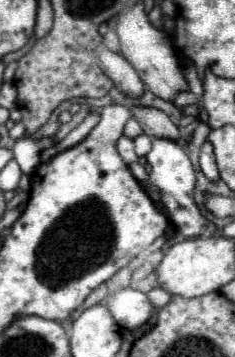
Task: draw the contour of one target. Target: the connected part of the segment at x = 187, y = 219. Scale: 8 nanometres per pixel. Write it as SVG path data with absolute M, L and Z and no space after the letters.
M155 138L153 148L147 154L147 164L149 164L151 170L149 170L147 180L141 182L141 186L143 186L143 190L147 194L151 194L151 188L159 190L161 204L169 212L169 220L175 224L179 234L183 234L185 238L195 238L195 236L203 236L203 234L209 234L209 236L219 234L217 226L201 214L201 208L197 206L197 202L193 198L197 178L195 178L195 170L193 170L191 162L189 162L189 156L187 156L185 148L177 146L177 142Z

